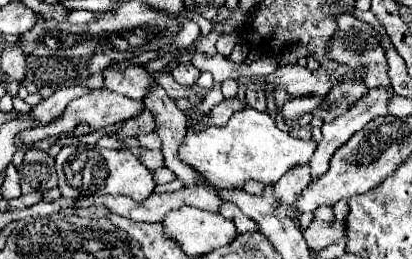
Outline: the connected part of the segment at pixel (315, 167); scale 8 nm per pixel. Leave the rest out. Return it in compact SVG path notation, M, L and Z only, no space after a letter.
M378 87L378 89L370 89L370 93L366 95L366 97L362 97L362 99L358 99L358 103L354 103L342 117L336 117L334 121L330 121L330 123L324 123L322 125L322 141L318 143L318 147L316 147L316 153L312 155L312 159L310 159L310 177L312 177L312 183L314 183L314 179L320 179L320 175L324 175L326 171L328 171L328 167L330 167L330 159L332 159L332 155L334 155L334 151L338 149L338 147L342 147L356 131L360 131L366 123L370 123L374 117L386 117L388 115L388 101L390 101L390 97L392 97L392 93L388 91L388 89L384 89L384 87Z

